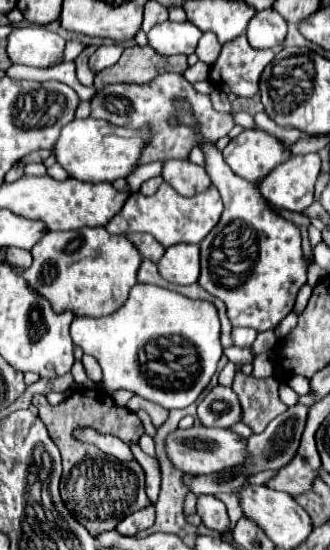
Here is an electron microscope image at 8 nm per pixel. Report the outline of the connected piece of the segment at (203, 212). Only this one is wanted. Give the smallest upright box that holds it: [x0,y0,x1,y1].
[106,183,222,247]

